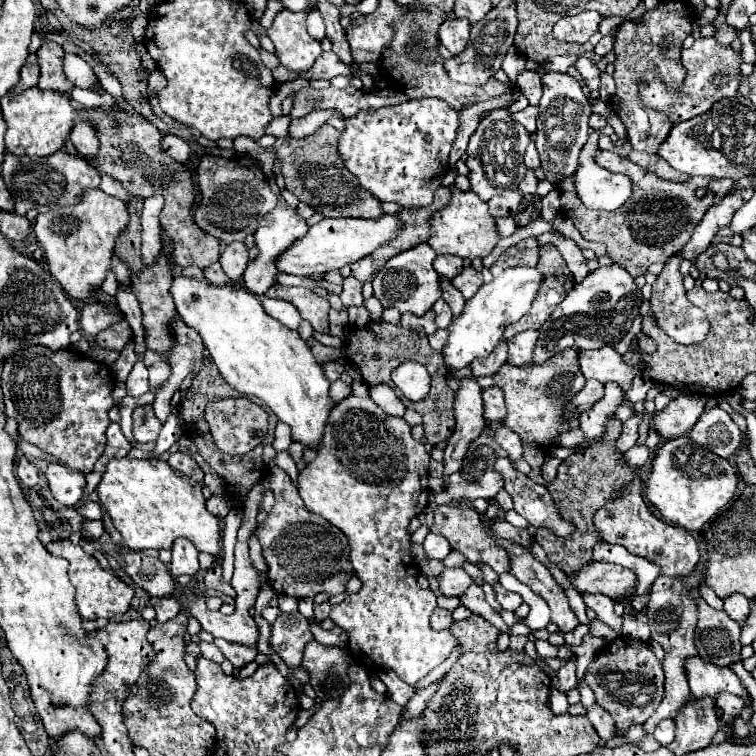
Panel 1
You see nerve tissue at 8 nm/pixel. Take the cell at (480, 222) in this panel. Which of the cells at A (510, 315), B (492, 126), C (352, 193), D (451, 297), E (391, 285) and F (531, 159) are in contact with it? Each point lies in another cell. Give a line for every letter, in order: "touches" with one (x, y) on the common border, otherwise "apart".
A: apart
B: touches (478, 197)
C: apart
D: apart
E: touches (432, 248)
F: apart

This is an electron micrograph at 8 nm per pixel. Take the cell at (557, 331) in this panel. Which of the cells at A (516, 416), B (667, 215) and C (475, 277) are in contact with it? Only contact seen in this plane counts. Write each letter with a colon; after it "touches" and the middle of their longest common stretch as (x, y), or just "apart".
A: touches (555, 354)
B: touches (624, 268)
C: apart

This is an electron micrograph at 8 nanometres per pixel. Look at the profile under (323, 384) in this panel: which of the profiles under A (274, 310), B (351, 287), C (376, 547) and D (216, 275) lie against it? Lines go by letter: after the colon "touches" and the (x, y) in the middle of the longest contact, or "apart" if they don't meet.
A: touches (274, 317)
B: apart
C: touches (325, 426)
D: touches (221, 286)

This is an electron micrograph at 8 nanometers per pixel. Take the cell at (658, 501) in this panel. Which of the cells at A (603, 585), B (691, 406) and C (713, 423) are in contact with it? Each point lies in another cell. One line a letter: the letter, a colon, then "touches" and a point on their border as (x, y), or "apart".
A: apart
B: touches (675, 437)
C: touches (707, 448)

